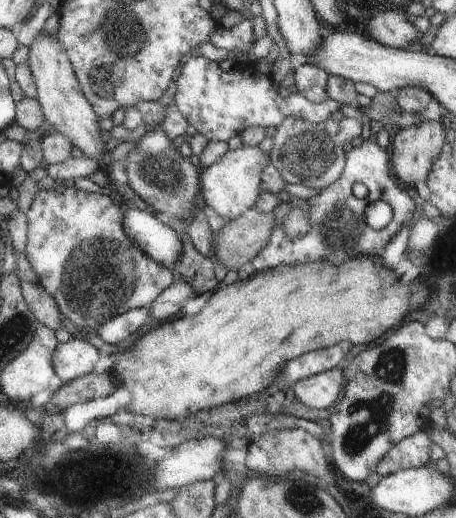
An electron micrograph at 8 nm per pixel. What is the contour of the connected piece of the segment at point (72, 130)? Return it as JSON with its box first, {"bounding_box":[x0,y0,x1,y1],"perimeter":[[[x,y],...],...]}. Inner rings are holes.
{"bounding_box":[26,30,110,171],"perimeter":[[[42,30],[36,34],[28,45],[26,63],[35,85],[34,98],[43,113],[44,130],[61,133],[66,140],[70,140],[74,150],[80,150],[86,158],[97,159],[101,164],[100,169],[107,171],[106,167],[110,164],[104,163],[103,160],[107,151],[102,151],[104,143],[98,135],[98,120],[79,88],[66,52],[56,36],[45,35]]]}

